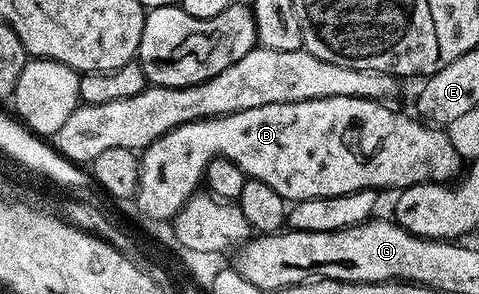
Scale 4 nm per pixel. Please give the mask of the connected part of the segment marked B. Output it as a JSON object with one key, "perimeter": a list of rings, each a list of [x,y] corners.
{"perimeter":[[[330,97],[329,99],[305,99],[297,103],[269,103],[267,106],[253,107],[251,110],[241,110],[239,113],[225,114],[221,117],[209,117],[206,120],[185,123],[175,130],[161,135],[152,143],[142,150],[139,158],[139,189],[135,192],[134,204],[139,204],[139,209],[145,216],[149,217],[152,222],[170,222],[187,204],[191,197],[194,197],[197,190],[204,184],[206,168],[215,157],[224,157],[231,160],[237,167],[246,174],[250,180],[269,183],[277,195],[281,195],[289,203],[301,202],[303,200],[317,199],[325,196],[341,196],[346,193],[359,192],[362,189],[374,189],[383,191],[383,189],[395,189],[402,191],[413,187],[414,185],[441,185],[451,183],[460,176],[461,158],[454,140],[451,141],[446,137],[442,128],[436,127],[430,123],[424,123],[414,116],[406,117],[403,113],[398,113],[395,109],[390,109],[390,104],[383,101],[370,101],[360,97]]]}

